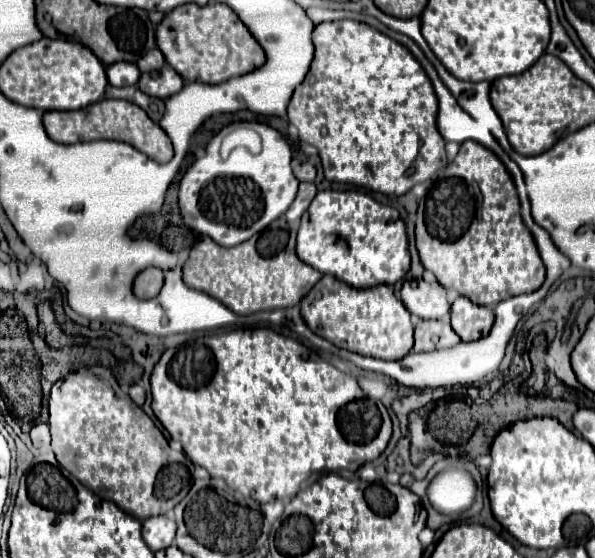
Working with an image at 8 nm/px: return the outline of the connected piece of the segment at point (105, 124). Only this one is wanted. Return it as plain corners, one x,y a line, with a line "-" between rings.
99,100
83,110
77,112
45,112
43,126
51,140
61,144
73,144
73,142
87,142
87,140
119,140
135,146
143,154
147,154
155,162
169,162
173,158
173,146
169,136
161,130
159,124
155,124
141,108
137,108
133,102
127,100

